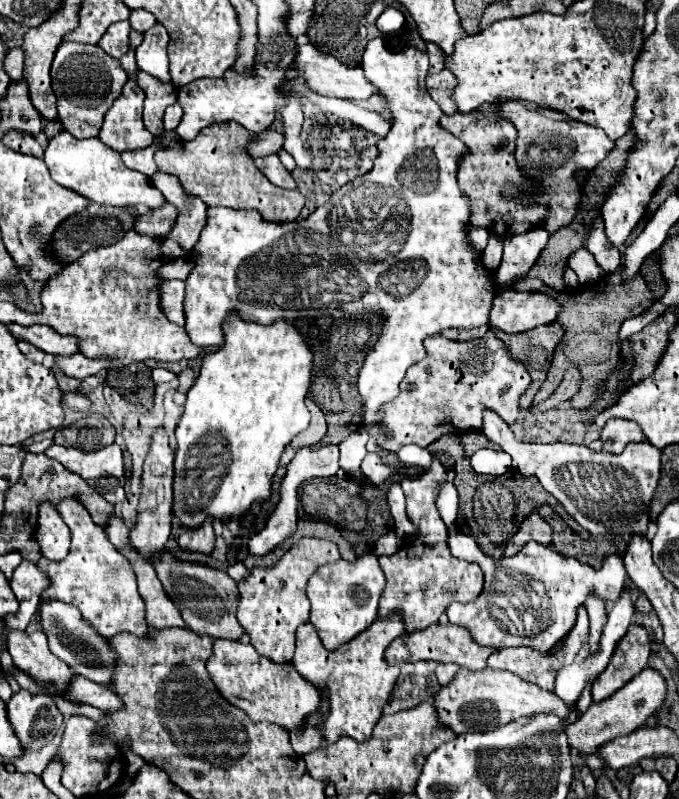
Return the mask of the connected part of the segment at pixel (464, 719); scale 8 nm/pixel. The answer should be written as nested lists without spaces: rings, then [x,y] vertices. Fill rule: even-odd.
[[[459,668],[451,684],[441,686],[433,692],[433,708],[439,716],[439,724],[447,724],[455,734],[465,732],[487,732],[497,726],[503,726],[521,716],[531,716],[537,712],[555,712],[559,716],[569,716],[567,706],[547,690],[539,686],[519,680],[519,676],[507,670],[483,668],[479,672],[469,672],[467,668]]]

